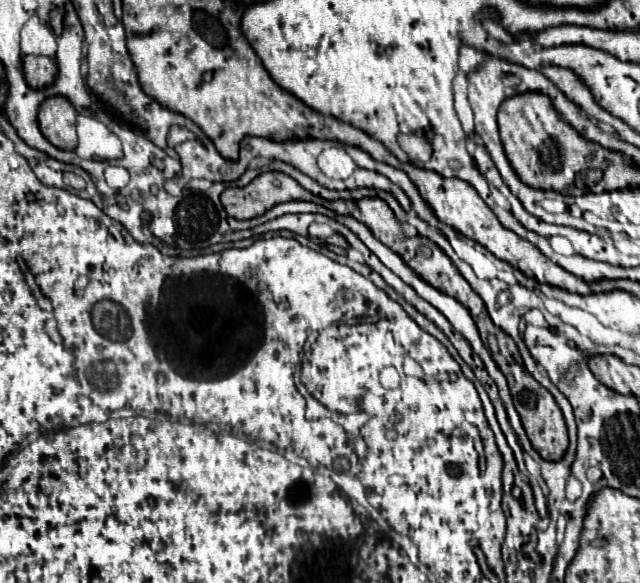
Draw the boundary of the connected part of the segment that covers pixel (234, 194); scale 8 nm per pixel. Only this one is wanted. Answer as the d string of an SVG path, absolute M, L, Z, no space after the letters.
M264 172L260 176L256 176L248 186L244 188L236 188L236 186L230 186L222 192L222 204L226 208L226 212L232 216L232 218L238 218L238 220L248 220L252 216L260 216L264 214L268 208L272 208L274 204L280 204L280 202L288 202L288 200L308 200L308 202L316 202L316 204L322 204L326 208L330 208L331 211L338 215L352 215L355 211L355 205L353 202L347 202L344 200L335 200L328 202L320 196L314 196L312 192L304 190L294 178L290 178L288 174L282 174L282 172Z

